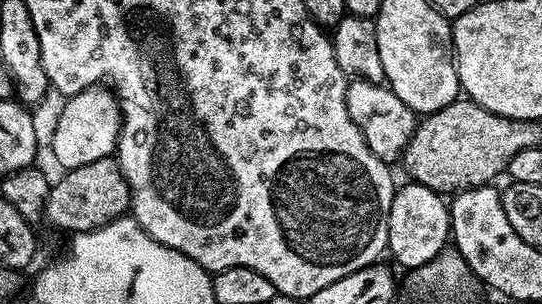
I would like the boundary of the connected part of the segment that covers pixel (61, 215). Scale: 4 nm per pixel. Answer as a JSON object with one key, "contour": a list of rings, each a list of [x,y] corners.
{"contour":[[[115,156],[94,159],[94,163],[67,170],[60,176],[64,177],[58,178],[57,181],[55,178],[51,182],[44,204],[43,220],[49,221],[56,229],[65,229],[65,234],[97,229],[129,212],[132,196]]]}

